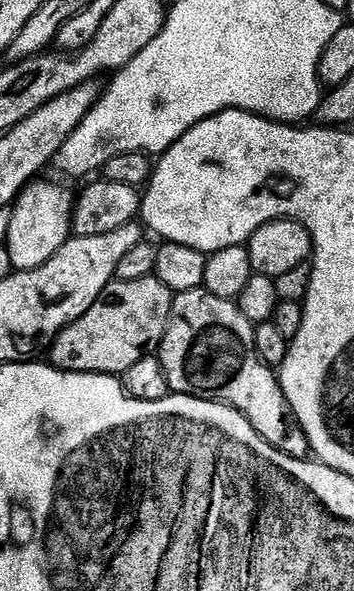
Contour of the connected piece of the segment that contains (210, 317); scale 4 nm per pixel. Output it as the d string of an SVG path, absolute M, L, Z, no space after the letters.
M199 287L192 291L177 294L170 312L170 321L166 325L166 334L158 346L156 355L162 361L164 375L168 375L171 394L183 393L189 397L199 397L205 401L219 401L228 405L238 414L252 423L254 430L263 437L276 451L292 459L307 460L311 456L308 435L296 419L292 407L282 390L281 380L258 358L258 349L254 346L256 327L239 311L235 302L220 299L212 295L209 289Z

